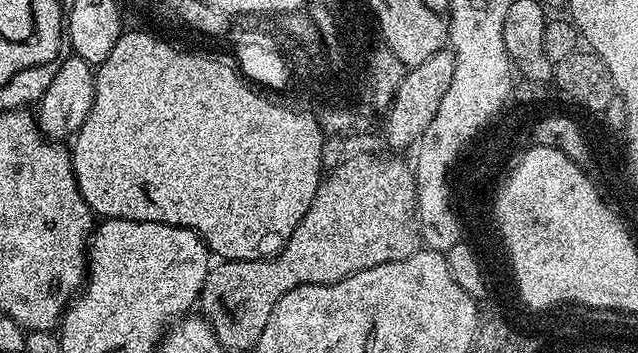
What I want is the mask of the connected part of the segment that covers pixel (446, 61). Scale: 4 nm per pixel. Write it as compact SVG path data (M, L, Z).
M443 50L432 54L432 58L424 58L424 62L413 65L407 71L394 101L384 116L386 122L386 140L394 148L406 148L421 137L422 131L436 118L436 110L440 110L440 102L444 102L444 94L452 83L452 74L456 74L456 58L453 51Z

